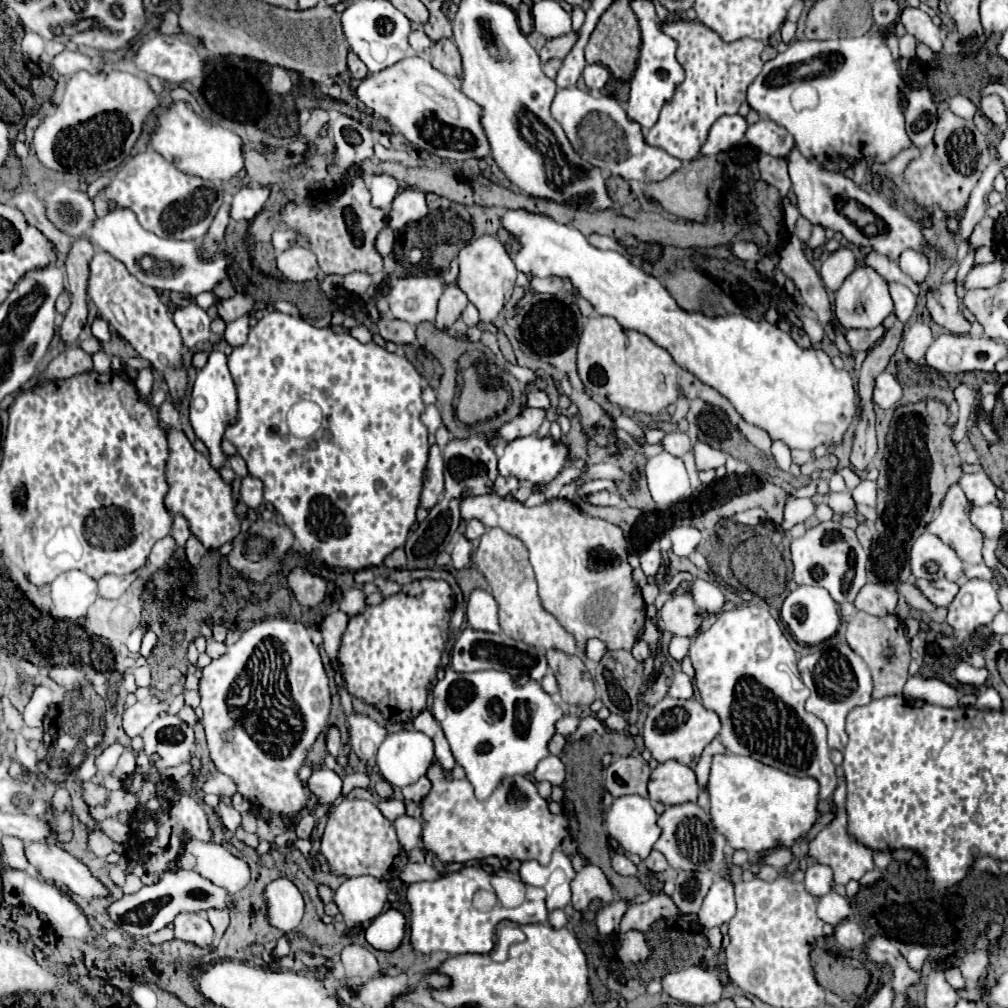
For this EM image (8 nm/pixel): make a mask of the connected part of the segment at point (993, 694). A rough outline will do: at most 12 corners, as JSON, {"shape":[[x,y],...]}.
{"shape":[[994,687],[978,695],[978,709],[1002,709],[1002,697]]}

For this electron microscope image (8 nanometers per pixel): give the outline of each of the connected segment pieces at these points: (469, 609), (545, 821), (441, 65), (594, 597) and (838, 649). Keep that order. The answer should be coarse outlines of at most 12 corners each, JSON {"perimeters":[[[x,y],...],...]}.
{"perimeters":[[[472,591],[466,619],[474,631],[500,633],[498,605],[486,591]],[[426,775],[422,847],[450,861],[490,855],[548,865],[568,835],[528,777],[488,801],[468,779]],[[452,39],[430,45],[430,61],[442,73],[460,75]],[[466,497],[530,551],[538,597],[584,651],[646,621],[624,531],[568,499]],[[846,643],[800,655],[806,711],[842,751],[848,711],[872,695],[868,665]]]}

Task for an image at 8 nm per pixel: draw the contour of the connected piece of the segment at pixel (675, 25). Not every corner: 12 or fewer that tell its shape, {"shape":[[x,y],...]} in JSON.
{"shape":[[660,23],[686,77],[646,141],[682,161],[738,113],[764,43]]}

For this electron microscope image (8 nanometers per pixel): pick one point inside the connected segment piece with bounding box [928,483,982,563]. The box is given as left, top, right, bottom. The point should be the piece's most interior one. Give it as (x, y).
(952, 524)

